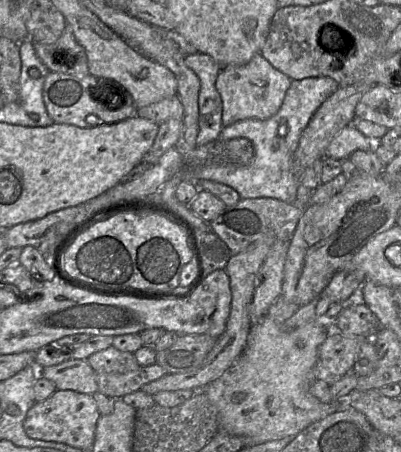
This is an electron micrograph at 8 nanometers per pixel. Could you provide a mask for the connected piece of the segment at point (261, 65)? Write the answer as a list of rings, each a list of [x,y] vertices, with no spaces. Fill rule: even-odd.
[[[257,53],[244,65],[222,67],[217,76],[215,87],[222,100],[222,125],[229,126],[245,119],[266,120],[280,109],[291,79],[274,68],[261,53]]]

